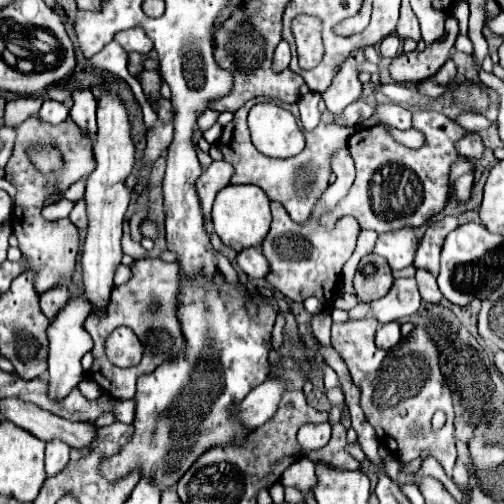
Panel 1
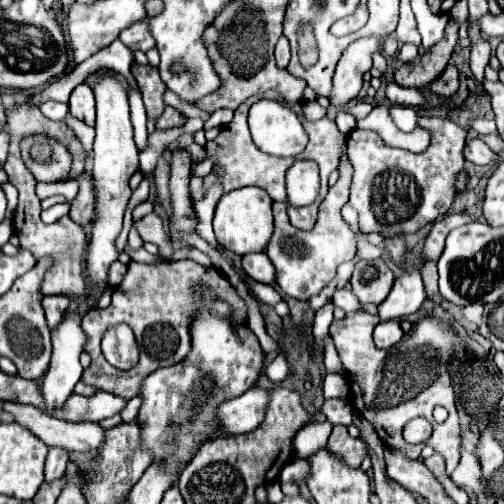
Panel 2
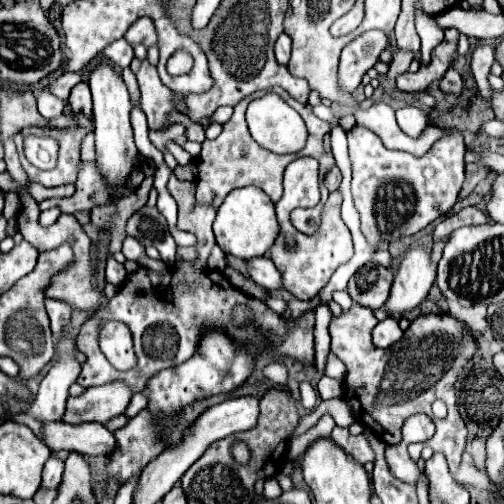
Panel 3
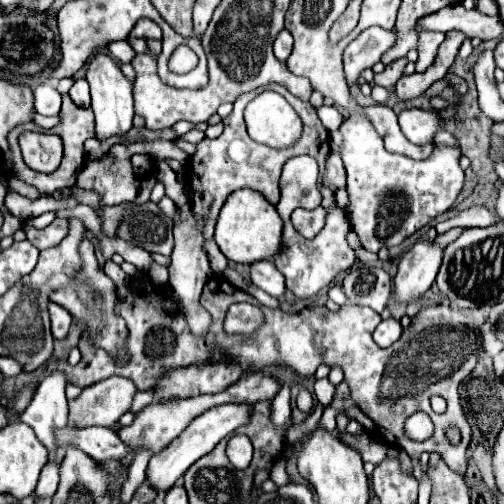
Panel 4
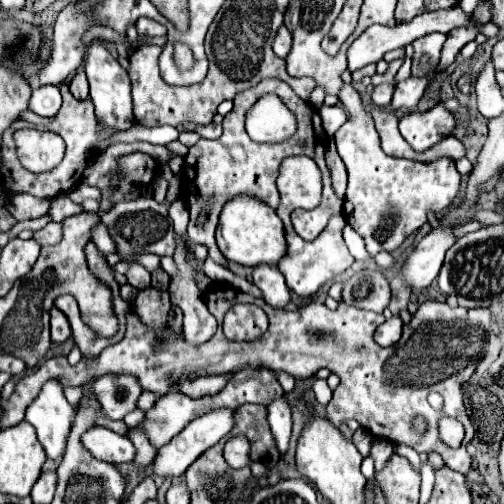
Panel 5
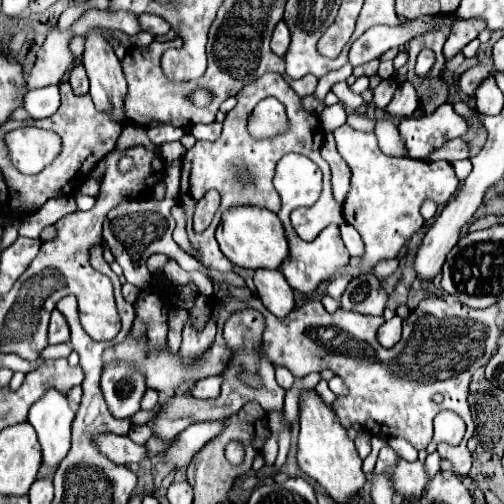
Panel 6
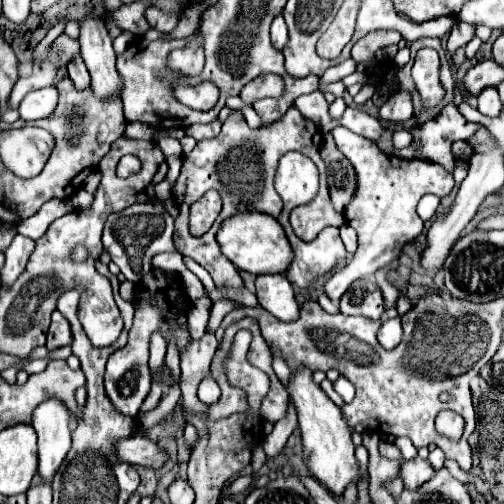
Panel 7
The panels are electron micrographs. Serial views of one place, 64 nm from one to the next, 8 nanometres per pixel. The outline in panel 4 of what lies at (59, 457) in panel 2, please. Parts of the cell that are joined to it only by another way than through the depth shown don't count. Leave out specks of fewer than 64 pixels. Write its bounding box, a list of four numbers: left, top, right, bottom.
[34,462,58,498]

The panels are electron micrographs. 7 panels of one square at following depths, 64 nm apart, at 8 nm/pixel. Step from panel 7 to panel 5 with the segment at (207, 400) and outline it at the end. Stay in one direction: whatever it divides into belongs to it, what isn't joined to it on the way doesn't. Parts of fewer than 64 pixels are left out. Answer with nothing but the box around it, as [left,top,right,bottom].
[178,374,230,398]

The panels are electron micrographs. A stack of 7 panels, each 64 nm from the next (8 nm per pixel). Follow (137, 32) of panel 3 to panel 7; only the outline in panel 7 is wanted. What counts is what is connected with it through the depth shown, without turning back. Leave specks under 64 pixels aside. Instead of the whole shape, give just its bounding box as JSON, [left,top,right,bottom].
[146,6,178,32]

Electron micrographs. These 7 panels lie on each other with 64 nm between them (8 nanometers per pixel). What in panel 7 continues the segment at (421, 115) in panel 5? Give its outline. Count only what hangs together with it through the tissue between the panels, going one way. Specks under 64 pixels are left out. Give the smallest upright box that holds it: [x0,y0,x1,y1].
[393,104,480,174]

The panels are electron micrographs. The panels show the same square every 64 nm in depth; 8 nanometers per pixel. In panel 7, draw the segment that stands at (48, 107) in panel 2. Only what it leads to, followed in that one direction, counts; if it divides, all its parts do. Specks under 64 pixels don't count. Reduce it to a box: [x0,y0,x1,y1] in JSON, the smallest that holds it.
[18,86,58,120]

